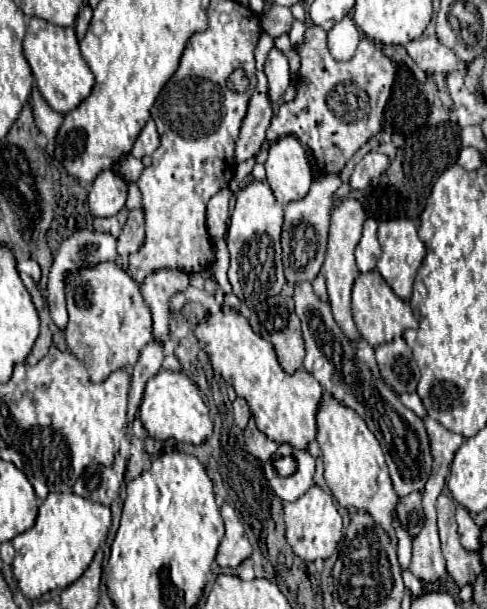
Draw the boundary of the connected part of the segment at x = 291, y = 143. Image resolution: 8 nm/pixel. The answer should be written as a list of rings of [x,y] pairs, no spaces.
[[[284,136],[270,144],[266,178],[280,204],[300,200],[308,194],[312,184],[312,168],[306,158],[306,150],[294,136]]]

